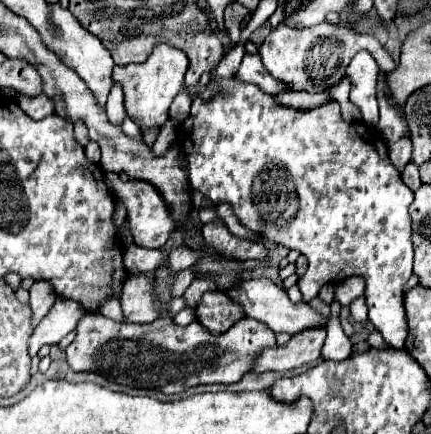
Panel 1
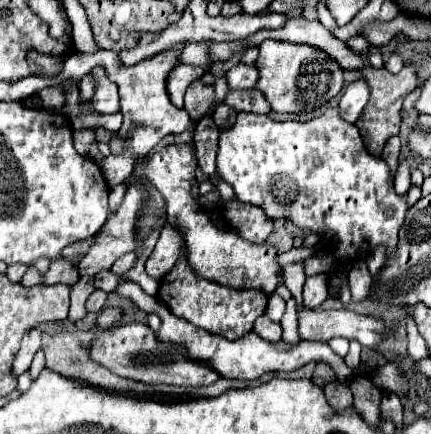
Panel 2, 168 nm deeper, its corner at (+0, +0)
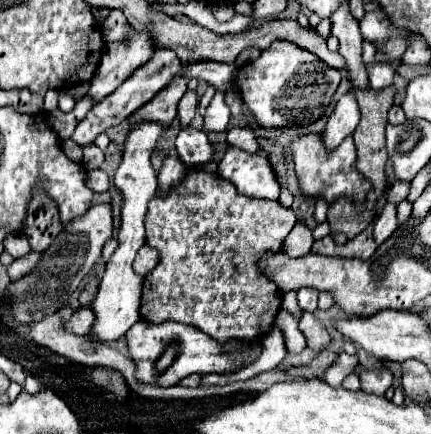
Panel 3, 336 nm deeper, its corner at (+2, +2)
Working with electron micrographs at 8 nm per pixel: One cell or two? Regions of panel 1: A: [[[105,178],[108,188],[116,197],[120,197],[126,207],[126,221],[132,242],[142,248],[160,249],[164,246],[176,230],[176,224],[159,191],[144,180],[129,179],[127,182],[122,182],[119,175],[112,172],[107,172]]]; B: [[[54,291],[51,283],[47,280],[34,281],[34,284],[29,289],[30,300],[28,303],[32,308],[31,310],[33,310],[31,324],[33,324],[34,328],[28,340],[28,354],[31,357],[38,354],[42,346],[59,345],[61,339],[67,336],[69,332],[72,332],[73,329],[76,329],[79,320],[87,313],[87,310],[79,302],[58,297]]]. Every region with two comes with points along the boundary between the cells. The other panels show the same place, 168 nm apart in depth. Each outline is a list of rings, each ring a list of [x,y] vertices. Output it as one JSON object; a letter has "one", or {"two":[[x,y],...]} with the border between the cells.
{"A":"one","B":{"two":[[58,297],[46,314],[34,326],[34,329]]}}

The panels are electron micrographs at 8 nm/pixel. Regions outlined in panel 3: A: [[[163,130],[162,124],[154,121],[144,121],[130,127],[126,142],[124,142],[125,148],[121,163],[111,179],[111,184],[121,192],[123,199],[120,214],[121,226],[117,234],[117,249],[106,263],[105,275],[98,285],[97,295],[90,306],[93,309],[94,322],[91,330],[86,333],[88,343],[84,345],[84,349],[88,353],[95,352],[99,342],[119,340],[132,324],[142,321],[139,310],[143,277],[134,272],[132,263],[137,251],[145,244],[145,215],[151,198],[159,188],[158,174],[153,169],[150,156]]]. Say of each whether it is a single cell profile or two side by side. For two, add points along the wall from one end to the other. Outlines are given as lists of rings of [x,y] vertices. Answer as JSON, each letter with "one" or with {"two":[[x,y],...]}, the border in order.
{"A":"one"}

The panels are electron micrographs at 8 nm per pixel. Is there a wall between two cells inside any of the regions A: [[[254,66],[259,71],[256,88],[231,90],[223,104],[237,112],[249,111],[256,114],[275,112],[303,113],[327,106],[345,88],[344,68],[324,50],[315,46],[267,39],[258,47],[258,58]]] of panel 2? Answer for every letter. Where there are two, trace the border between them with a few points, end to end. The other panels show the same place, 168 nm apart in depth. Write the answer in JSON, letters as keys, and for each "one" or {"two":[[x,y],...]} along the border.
{"A":{"two":[[255,88],[262,93],[272,110]]}}

